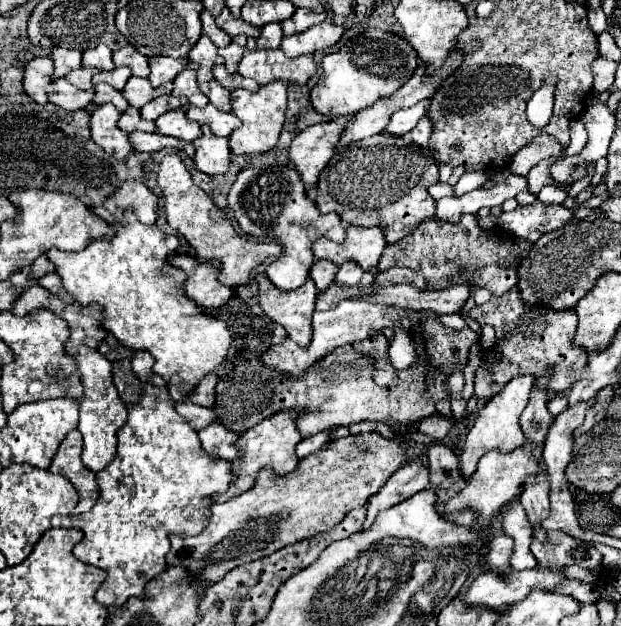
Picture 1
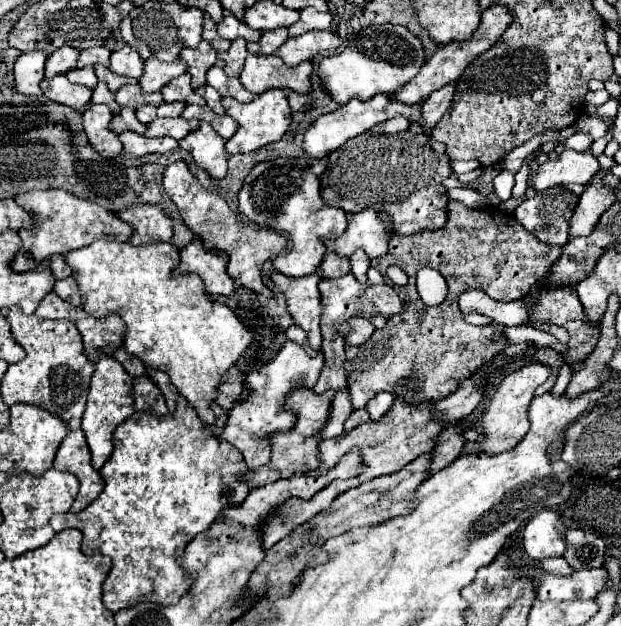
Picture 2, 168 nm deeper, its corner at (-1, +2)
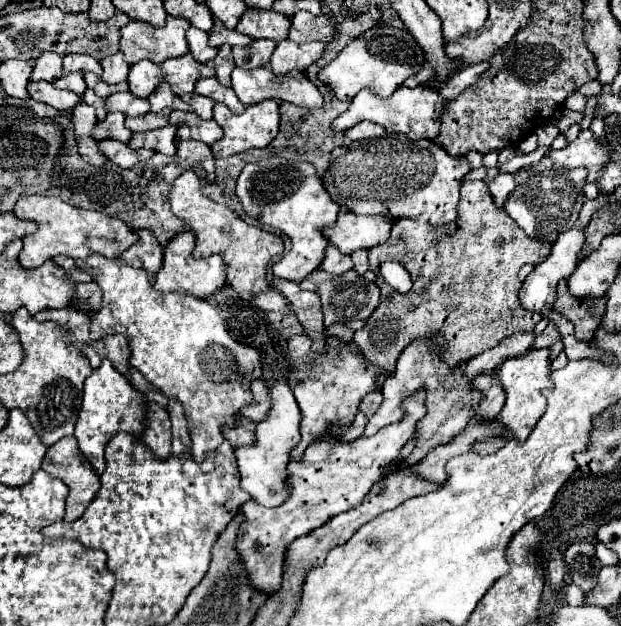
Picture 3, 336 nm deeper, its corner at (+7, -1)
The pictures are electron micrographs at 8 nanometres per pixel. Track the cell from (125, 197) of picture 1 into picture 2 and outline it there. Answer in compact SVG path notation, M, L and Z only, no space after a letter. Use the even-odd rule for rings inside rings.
M137 204L119 212L127 224L133 226L135 234L129 238L133 246L147 246L151 242L171 242L173 222L155 204Z

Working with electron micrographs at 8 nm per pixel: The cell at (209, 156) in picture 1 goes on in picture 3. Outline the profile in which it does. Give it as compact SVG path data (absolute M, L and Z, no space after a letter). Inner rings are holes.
M181 125L179 131L177 131L177 137L175 137L175 145L177 145L177 155L179 157L191 157L191 159L197 159L203 169L207 171L207 179L209 183L215 181L215 159L213 159L213 153L211 153L211 147L205 145L205 143L199 143L195 139L191 139L191 129L187 125Z

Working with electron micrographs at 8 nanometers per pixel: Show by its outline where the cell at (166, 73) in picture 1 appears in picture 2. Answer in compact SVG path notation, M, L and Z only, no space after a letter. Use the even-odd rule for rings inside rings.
M151 58L143 64L143 76L139 78L139 86L145 94L157 92L167 82L171 82L173 78L177 78L183 72L185 72L185 66L181 64L181 60L175 60L175 62L167 64L167 62L159 62L159 60Z

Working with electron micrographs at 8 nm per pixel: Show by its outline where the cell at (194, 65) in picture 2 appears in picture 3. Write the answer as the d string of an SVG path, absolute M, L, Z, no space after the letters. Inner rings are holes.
M189 53L183 57L173 57L161 63L163 73L165 73L165 81L171 83L171 89L177 95L185 95L185 93L193 93L195 81L199 77L207 77L213 75L215 69L209 65L203 65L199 61L195 61Z

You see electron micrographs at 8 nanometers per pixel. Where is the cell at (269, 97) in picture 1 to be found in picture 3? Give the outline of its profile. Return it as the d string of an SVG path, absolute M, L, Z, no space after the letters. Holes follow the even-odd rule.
M267 99L267 101L261 101L261 103L249 105L245 109L245 113L241 113L241 115L233 115L223 103L215 103L213 119L225 131L223 139L217 141L215 145L211 145L211 151L213 151L215 159L223 159L223 157L243 153L243 151L249 151L249 149L263 149L275 139L275 135L279 131L279 101Z

